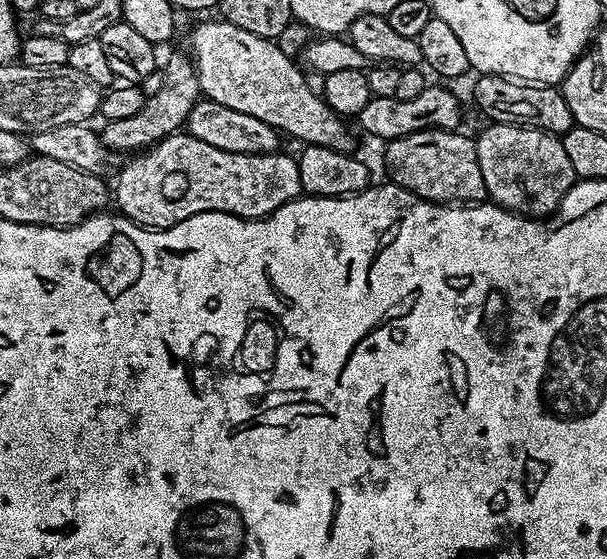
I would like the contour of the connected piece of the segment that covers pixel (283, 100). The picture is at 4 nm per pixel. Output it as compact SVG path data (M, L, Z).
M214 19L203 22L194 31L191 53L195 58L201 92L208 100L223 107L231 107L231 111L243 111L243 115L255 115L255 119L263 119L263 123L282 134L290 133L295 140L305 145L331 147L340 153L354 152L353 137L345 126L348 124L325 102L324 96L314 86L313 90L305 82L305 77L301 74L302 66L297 66L293 62L294 58L286 53L276 40L251 35L251 31L243 31L243 27L235 27L226 21Z

